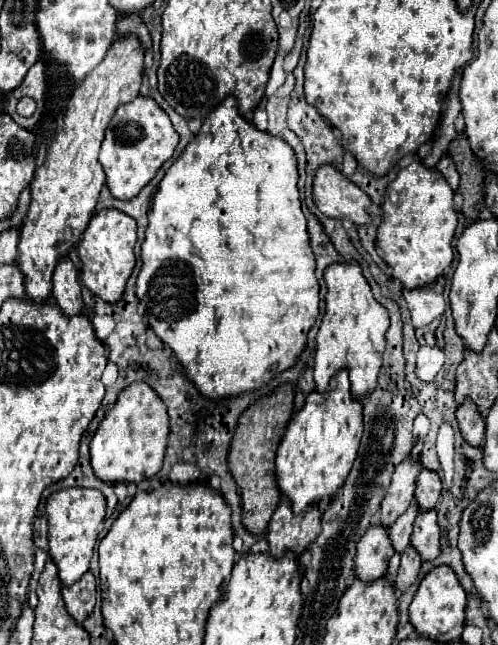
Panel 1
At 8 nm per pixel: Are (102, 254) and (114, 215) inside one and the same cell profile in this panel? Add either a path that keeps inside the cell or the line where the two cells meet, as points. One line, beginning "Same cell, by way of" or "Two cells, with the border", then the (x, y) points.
Same cell, by way of (101, 245), (109, 243)

